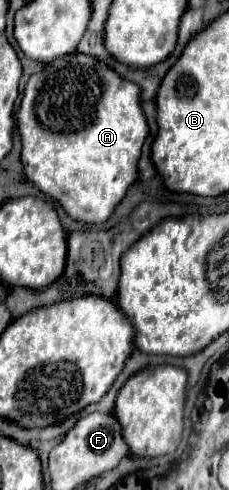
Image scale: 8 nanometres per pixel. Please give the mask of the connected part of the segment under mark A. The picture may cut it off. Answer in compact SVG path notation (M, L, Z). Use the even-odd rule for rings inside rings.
M74 52L74 54L66 54L62 58L52 60L50 64L44 66L42 72L30 76L30 80L26 84L24 98L22 98L22 106L20 106L20 112L18 112L18 132L22 136L22 168L24 168L22 172L24 172L24 178L28 182L32 182L34 186L38 186L42 192L56 198L70 218L86 222L86 224L100 224L100 222L106 222L112 216L114 208L120 204L120 200L124 198L130 184L138 178L138 160L140 160L142 144L144 144L144 140L148 136L148 124L146 124L144 112L140 108L140 88L134 82L128 82L128 80L120 78L104 62L100 62L100 60L92 58L92 56Z

